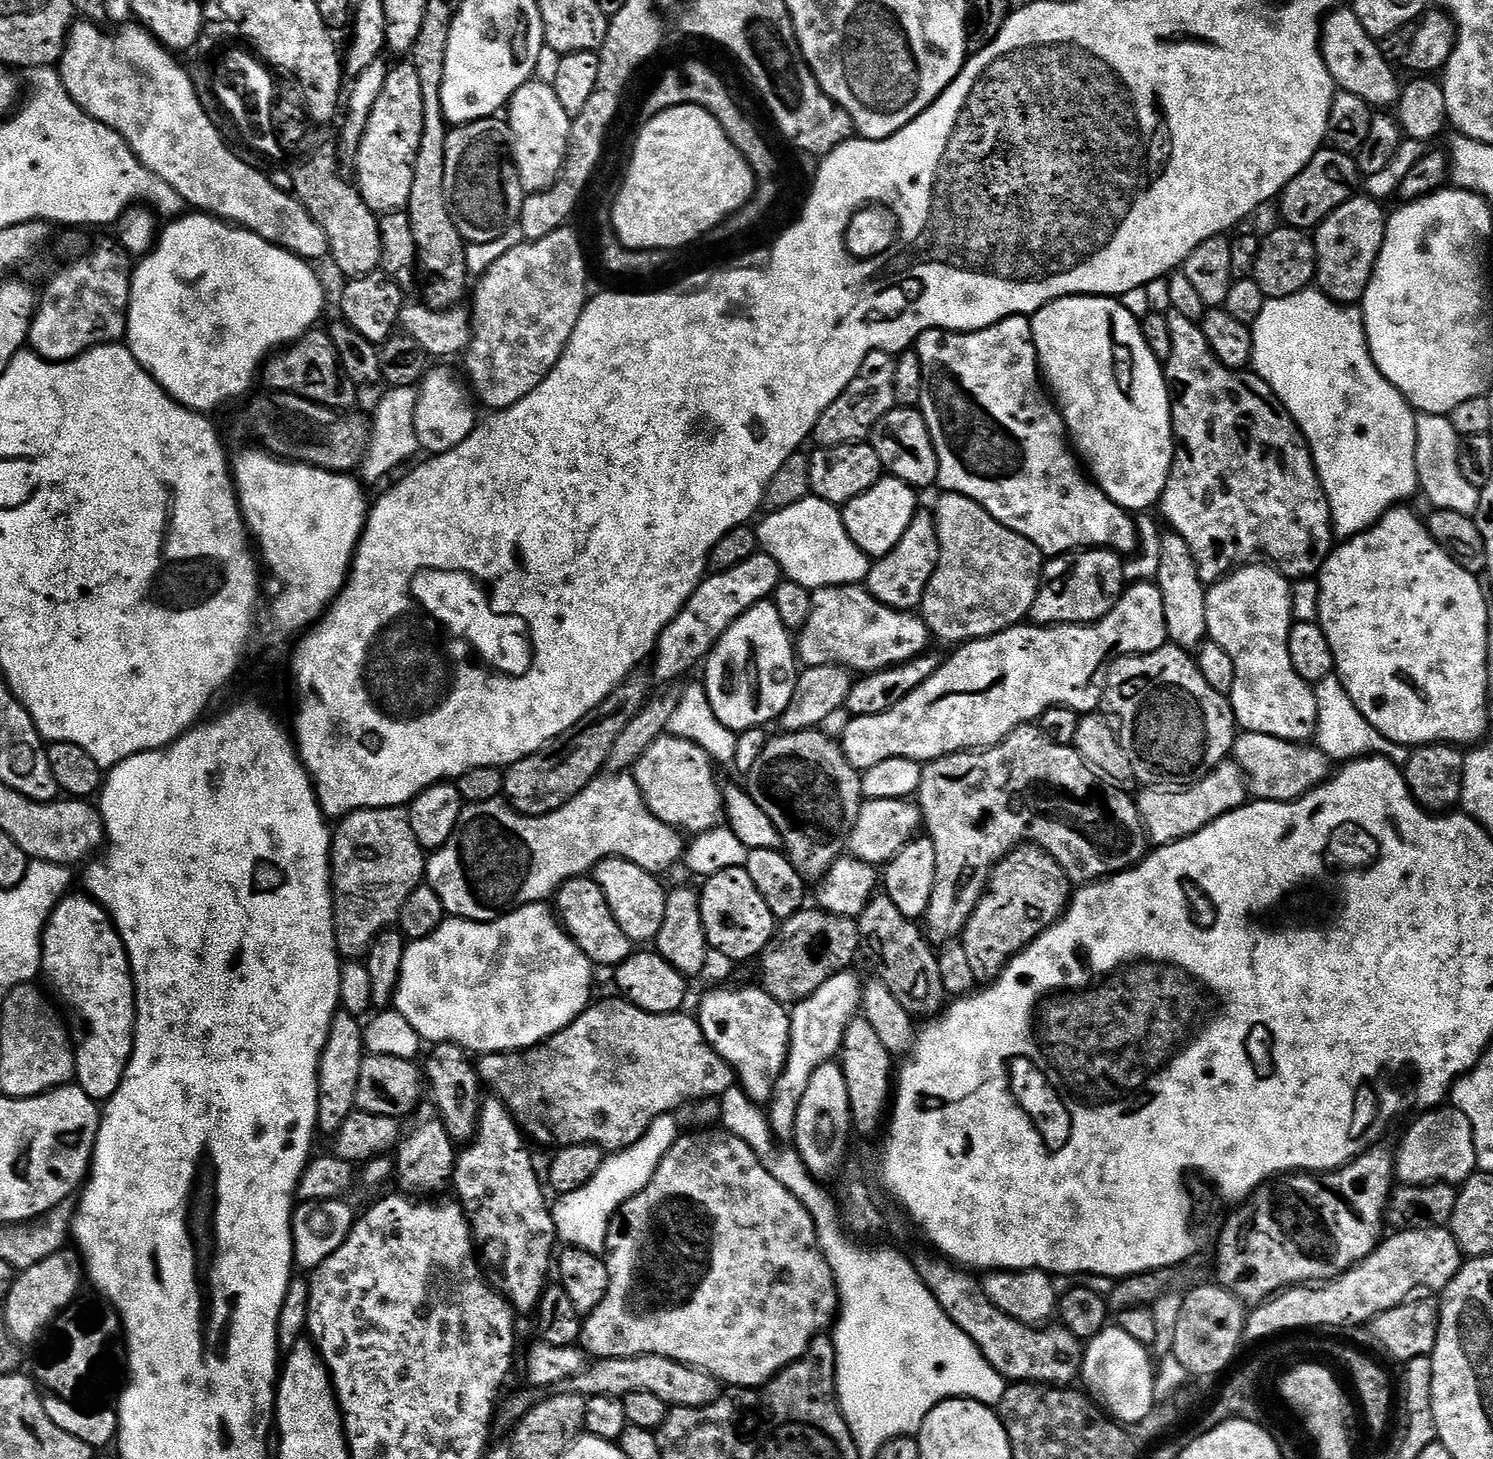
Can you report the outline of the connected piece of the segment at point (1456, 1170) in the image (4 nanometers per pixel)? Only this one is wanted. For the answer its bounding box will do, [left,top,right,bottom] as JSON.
[1394,1106,1477,1186]

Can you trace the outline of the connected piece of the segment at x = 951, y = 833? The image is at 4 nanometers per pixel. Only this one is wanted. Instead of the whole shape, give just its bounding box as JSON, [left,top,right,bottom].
[918,726,1150,946]

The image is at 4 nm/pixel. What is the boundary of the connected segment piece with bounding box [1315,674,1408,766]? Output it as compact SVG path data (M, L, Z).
M1335 674L1328 676L1317 683L1315 689L1318 702L1318 722L1316 724L1318 747L1321 752L1328 755L1329 760L1347 762L1369 754L1379 754L1391 757L1395 763L1401 766L1407 764L1408 752L1403 747L1393 747L1378 730L1374 730L1374 726L1370 726L1370 722L1366 722L1366 718L1358 710L1358 706L1354 706L1350 694L1344 689L1344 684L1340 681L1339 676Z

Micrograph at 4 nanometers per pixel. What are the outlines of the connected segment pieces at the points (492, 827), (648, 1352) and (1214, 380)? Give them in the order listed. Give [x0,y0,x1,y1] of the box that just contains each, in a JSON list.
[[426,774,686,924],[579,1130,840,1390],[1158,315,1334,586]]

